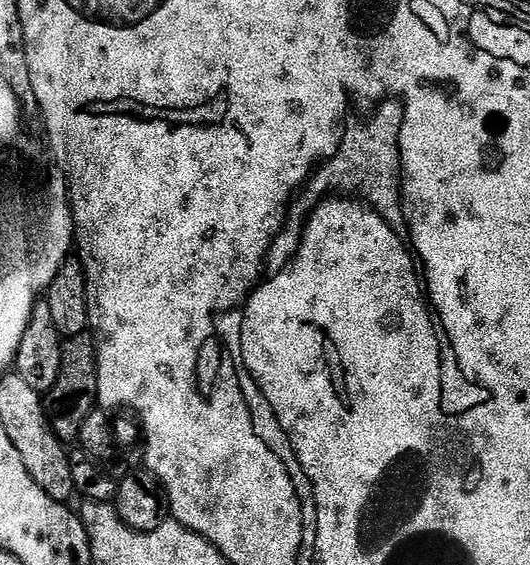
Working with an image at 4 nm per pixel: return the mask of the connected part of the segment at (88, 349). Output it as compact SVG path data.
M91 335L69 336L60 346L58 382L46 393L44 410L56 429L56 437L65 442L80 439L82 422L97 407L98 370L96 369L96 341Z

